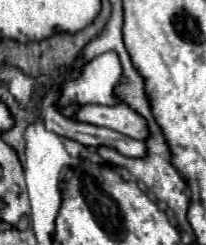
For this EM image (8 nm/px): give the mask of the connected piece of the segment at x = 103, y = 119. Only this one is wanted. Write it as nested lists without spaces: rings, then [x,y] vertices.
[[[86,104],[74,114],[74,120],[112,128],[112,130],[116,130],[124,136],[136,138],[136,140],[142,140],[148,134],[146,120],[140,114],[136,114],[132,108],[128,108],[126,104],[118,104],[118,106]]]

